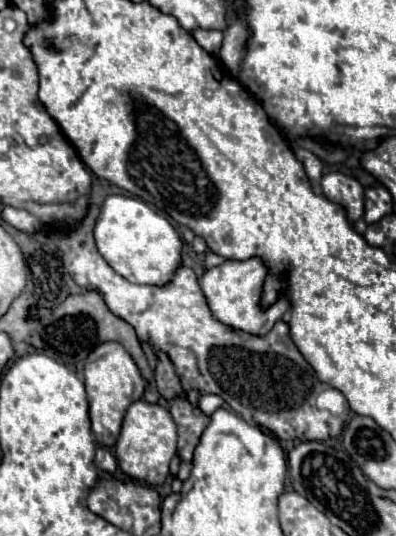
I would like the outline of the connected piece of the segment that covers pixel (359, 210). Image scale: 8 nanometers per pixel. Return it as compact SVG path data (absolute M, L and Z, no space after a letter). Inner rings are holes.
M329 172L327 176L323 176L321 186L325 198L341 204L347 210L351 222L363 216L363 186L355 178L341 172Z

